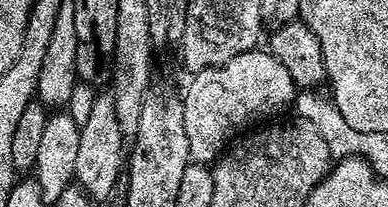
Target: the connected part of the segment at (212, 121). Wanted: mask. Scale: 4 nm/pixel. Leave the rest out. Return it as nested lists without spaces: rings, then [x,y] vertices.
[[[259,47],[250,49],[248,53],[229,59],[229,63],[209,67],[190,78],[187,93],[184,92],[182,98],[185,136],[189,138],[192,162],[214,162],[228,148],[232,138],[248,128],[246,125],[250,121],[274,118],[294,102],[295,80],[270,51],[262,53],[261,50]]]

